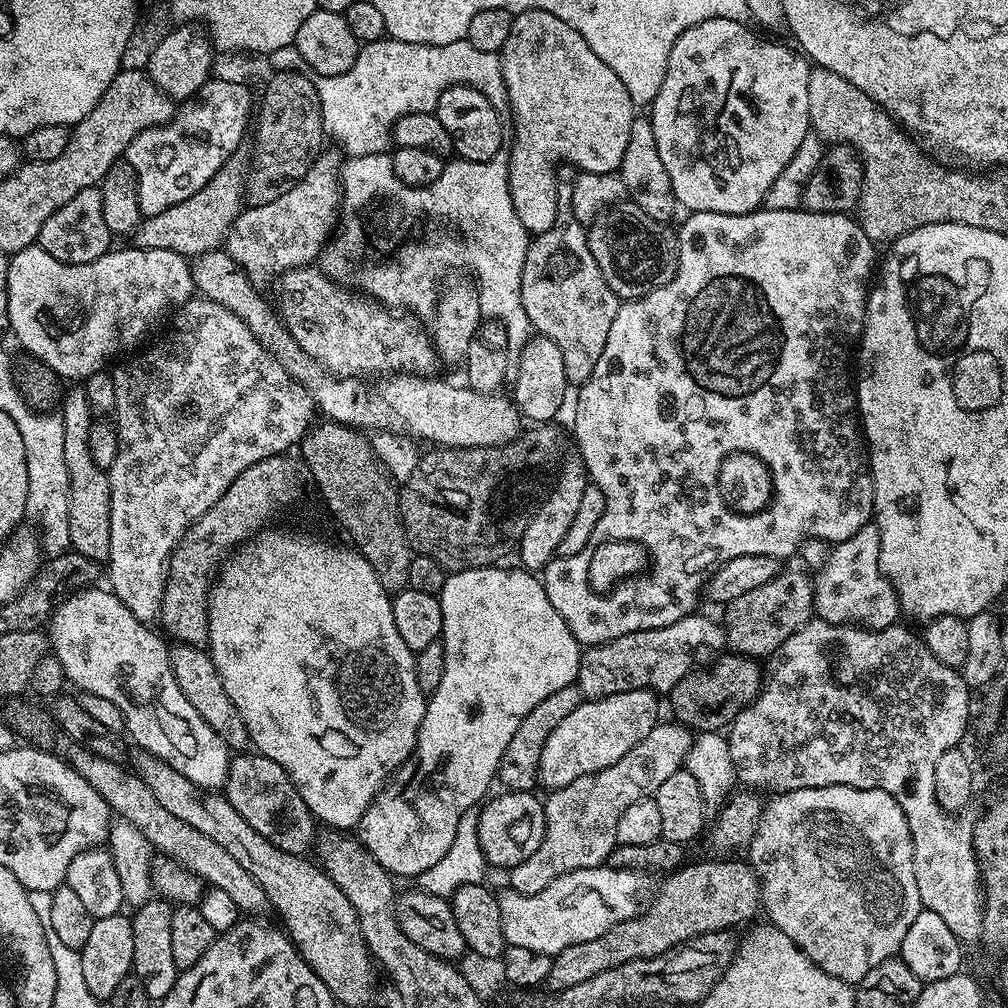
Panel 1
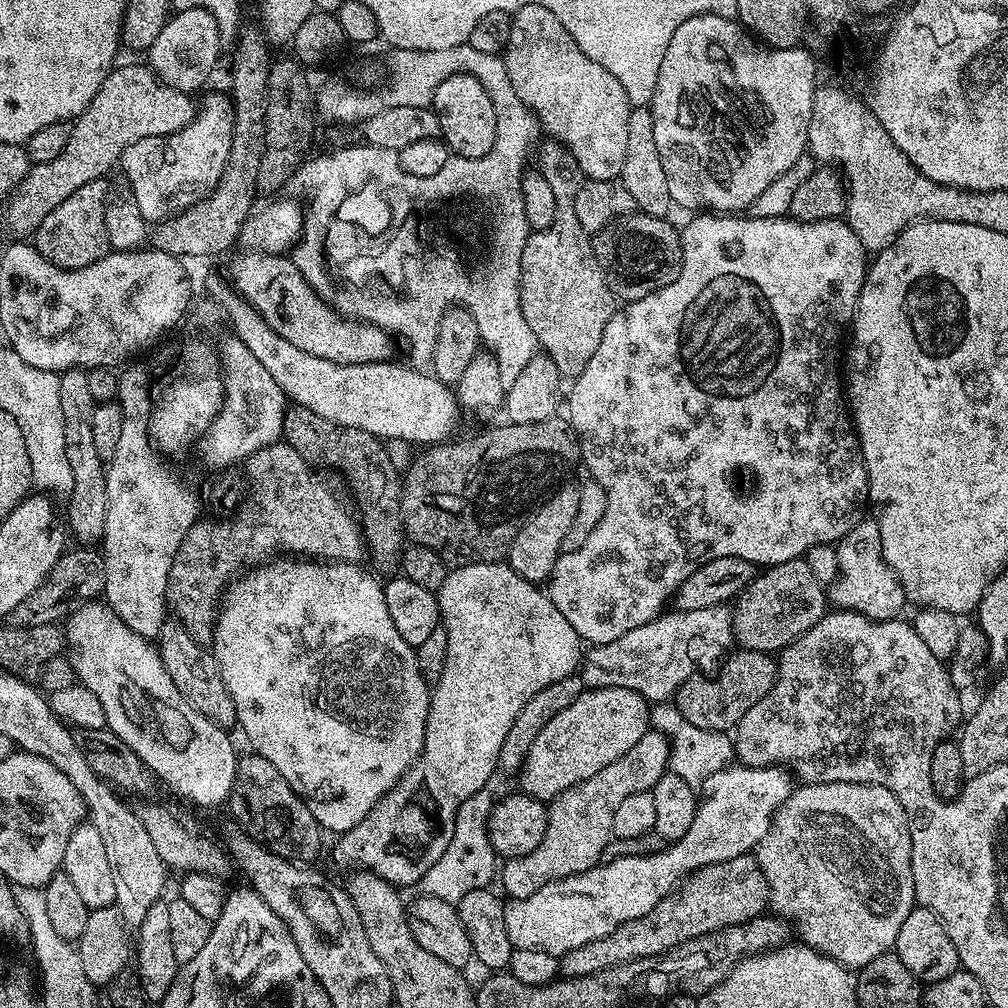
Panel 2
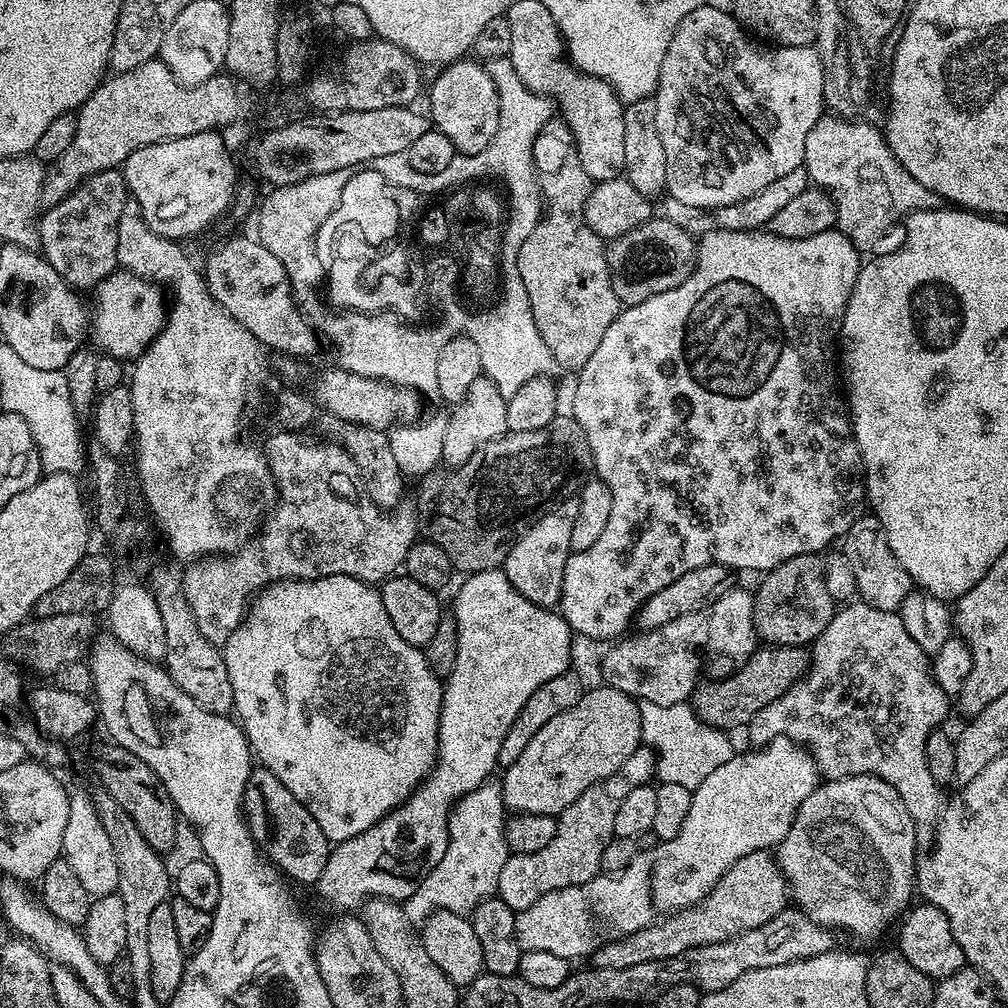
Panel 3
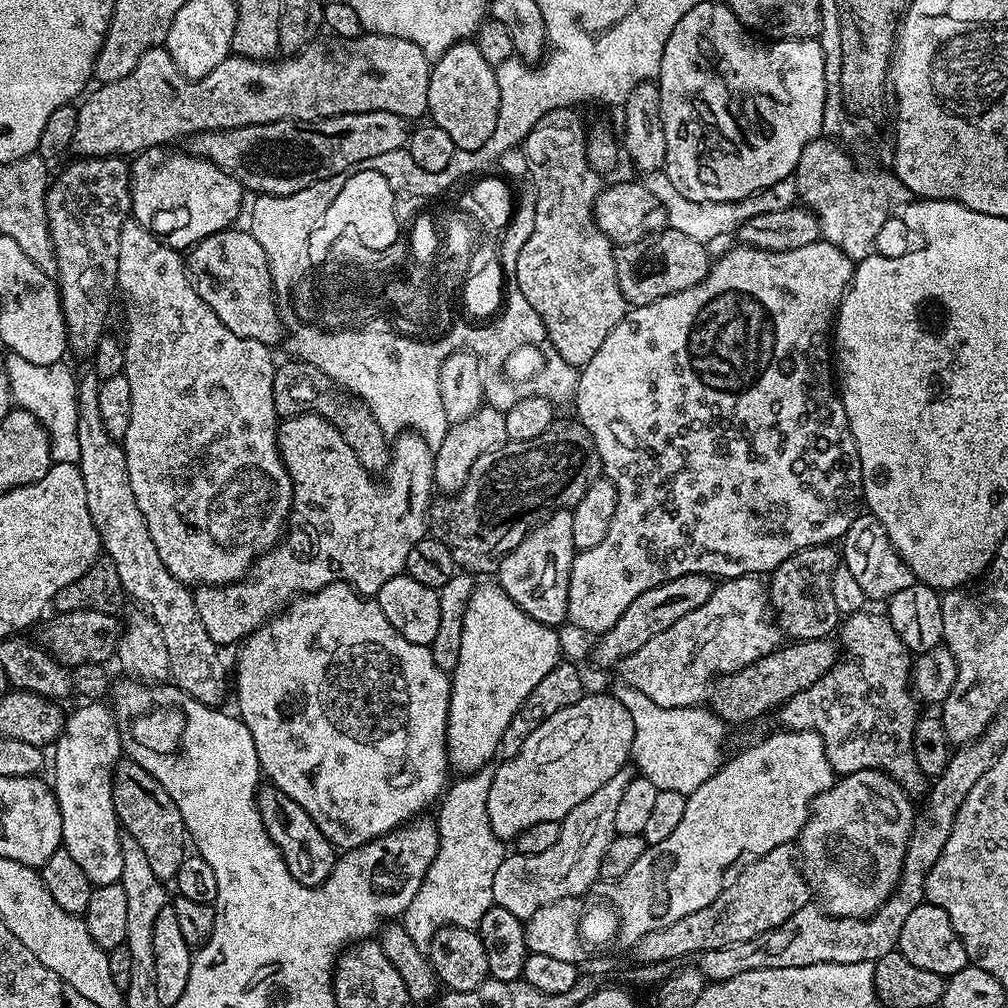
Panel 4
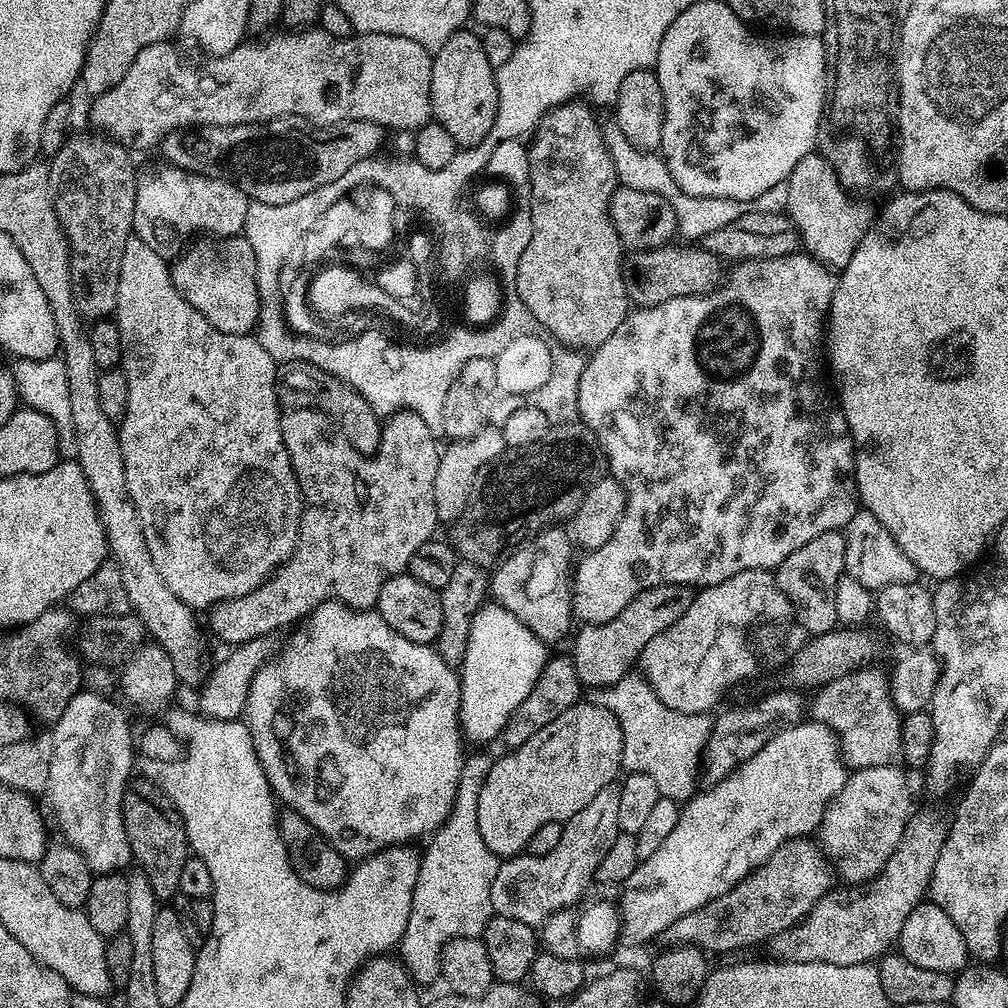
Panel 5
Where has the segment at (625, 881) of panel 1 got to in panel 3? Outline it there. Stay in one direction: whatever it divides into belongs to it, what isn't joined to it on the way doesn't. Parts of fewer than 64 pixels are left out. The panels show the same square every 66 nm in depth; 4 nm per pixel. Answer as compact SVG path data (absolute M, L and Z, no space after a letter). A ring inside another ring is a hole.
M785 736L748 751L752 752L744 752L741 756L740 753L734 754L722 762L722 766L718 766L718 770L714 770L714 774L707 776L706 782L693 791L690 814L686 814L686 822L682 822L682 830L678 830L674 838L661 840L653 849L640 852L615 875L601 874L585 884L552 890L550 894L542 894L534 906L526 906L526 910L516 913L516 937L521 949L525 952L546 950L570 962L576 962L579 956L591 957L599 945L626 938L706 898L738 858L775 849L782 838L786 838L798 814L798 806L806 802L822 777L816 771L816 763L808 749Z

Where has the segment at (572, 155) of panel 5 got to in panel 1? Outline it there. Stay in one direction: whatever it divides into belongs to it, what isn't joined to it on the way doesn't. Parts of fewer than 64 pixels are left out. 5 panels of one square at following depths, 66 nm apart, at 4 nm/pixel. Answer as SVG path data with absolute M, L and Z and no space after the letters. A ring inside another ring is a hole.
M564 194L557 199L556 202L556 224L550 226L550 230L546 230L541 236L535 237L529 243L526 250L526 262L522 266L522 286L520 287L520 304L524 308L524 313L528 319L529 325L535 329L537 333L546 338L550 338L550 342L554 342L554 346L558 346L558 350L562 350L562 366L566 366L566 378L569 385L579 386L586 382L586 378L590 378L590 374L594 374L594 366L598 366L598 358L602 358L602 350L606 350L606 337L610 334L610 326L614 326L614 318L618 314L621 306L620 297L614 294L614 290L610 290L610 286L606 282L606 278L602 278L602 270L598 270L598 262L594 262L594 254L590 254L590 246L588 245L588 233L585 225L578 222L578 218L574 218L572 213L572 197Z

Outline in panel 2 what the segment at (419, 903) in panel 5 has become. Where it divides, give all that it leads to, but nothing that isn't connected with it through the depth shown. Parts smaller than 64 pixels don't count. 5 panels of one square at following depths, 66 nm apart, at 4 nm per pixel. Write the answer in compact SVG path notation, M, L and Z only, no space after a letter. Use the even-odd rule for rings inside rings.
M485 790L466 798L456 815L454 838L450 838L450 846L446 846L446 854L426 870L420 879L418 888L423 895L459 902L470 890L489 887L498 872L498 857L492 849L490 821L494 796Z

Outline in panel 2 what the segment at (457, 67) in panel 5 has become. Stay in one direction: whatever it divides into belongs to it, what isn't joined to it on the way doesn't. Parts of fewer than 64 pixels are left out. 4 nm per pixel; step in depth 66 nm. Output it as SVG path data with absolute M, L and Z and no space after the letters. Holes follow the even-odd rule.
M451 76L438 86L431 109L440 123L440 136L451 155L462 158L482 158L494 146L496 116L487 87L473 76Z

